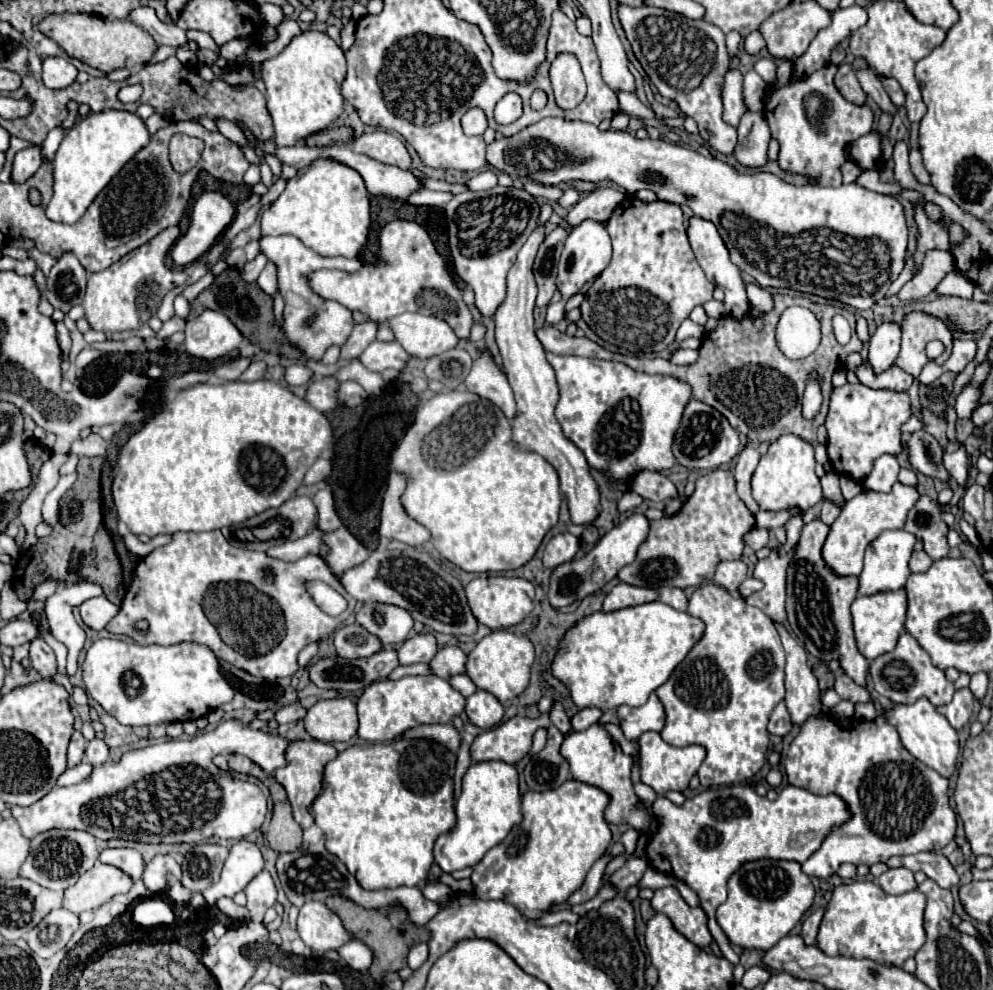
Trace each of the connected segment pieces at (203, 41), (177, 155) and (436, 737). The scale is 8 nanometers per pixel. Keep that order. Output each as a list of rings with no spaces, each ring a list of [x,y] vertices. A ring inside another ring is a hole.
[[[189,30],[187,31],[187,36],[190,40],[195,41],[199,47],[209,48],[219,54],[220,48],[215,44],[209,34],[198,30]]]
[[[175,134],[169,144],[169,158],[172,168],[182,174],[194,168],[200,160],[204,142],[183,134]]]
[[[432,724],[432,726],[418,726],[412,728],[410,732],[404,732],[400,738],[414,738],[414,736],[422,736],[426,740],[434,740],[438,744],[444,744],[446,748],[450,748],[450,752],[458,752],[460,742],[462,742],[462,732],[458,732],[452,724]]]

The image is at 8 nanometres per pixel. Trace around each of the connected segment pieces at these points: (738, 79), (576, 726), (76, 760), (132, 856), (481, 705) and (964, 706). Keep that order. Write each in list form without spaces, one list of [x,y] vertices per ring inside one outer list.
[[[730,68],[724,76],[722,104],[724,104],[724,120],[732,126],[738,126],[742,114],[746,112],[746,104],[742,94],[742,74],[736,68]]]
[[[582,708],[576,716],[572,716],[572,730],[586,730],[590,724],[596,724],[604,710],[600,708]]]
[[[80,732],[72,734],[70,746],[68,746],[68,766],[78,766],[84,760],[84,750],[86,750],[86,740]]]
[[[106,848],[100,854],[100,862],[120,868],[134,882],[140,880],[142,872],[144,872],[144,860],[142,860],[140,852],[134,850],[134,848]]]
[[[476,690],[466,700],[466,714],[472,724],[488,730],[488,728],[494,728],[502,720],[504,706],[490,692]]]
[[[962,688],[962,690],[958,690],[954,694],[954,698],[952,698],[950,704],[938,706],[938,712],[948,718],[950,726],[954,730],[960,730],[964,724],[968,724],[968,720],[972,716],[972,704],[974,704],[972,692],[968,688]]]

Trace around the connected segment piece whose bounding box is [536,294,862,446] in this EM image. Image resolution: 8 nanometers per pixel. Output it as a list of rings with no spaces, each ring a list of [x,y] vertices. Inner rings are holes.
[[[782,294],[774,296],[774,304],[776,304],[774,310],[766,312],[766,314],[758,312],[756,308],[750,308],[750,314],[742,322],[738,322],[730,316],[720,318],[718,328],[702,340],[700,358],[692,366],[676,366],[664,358],[636,358],[636,356],[614,354],[614,352],[604,350],[602,346],[598,346],[596,342],[592,342],[588,338],[576,338],[576,336],[570,338],[570,336],[562,334],[560,330],[556,330],[554,326],[544,326],[544,328],[536,330],[536,338],[540,340],[544,350],[552,352],[552,354],[574,354],[574,356],[586,356],[586,358],[598,358],[598,360],[616,360],[616,362],[628,364],[630,368],[634,368],[638,372],[676,376],[692,386],[694,398],[710,404],[720,414],[724,414],[728,418],[728,422],[738,432],[746,434],[756,446],[760,442],[774,442],[776,438],[780,438],[782,434],[788,434],[788,432],[804,438],[810,444],[816,444],[816,430],[818,430],[818,426],[824,424],[830,394],[834,390],[832,374],[836,370],[844,368],[848,354],[862,350],[862,342],[858,340],[856,332],[852,332],[852,340],[846,346],[836,342],[834,332],[832,332],[832,318],[836,314],[842,314],[844,318],[848,318],[848,322],[852,324],[852,330],[854,330],[856,316],[844,308],[838,308],[838,306],[824,306],[824,304],[810,302],[806,298],[790,298],[790,296],[782,296]],[[788,306],[810,308],[820,322],[822,342],[816,348],[816,352],[804,360],[786,358],[776,344],[776,324]],[[812,370],[820,372],[824,404],[822,404],[820,414],[814,420],[806,420],[802,416],[802,394],[804,394],[808,374]]]

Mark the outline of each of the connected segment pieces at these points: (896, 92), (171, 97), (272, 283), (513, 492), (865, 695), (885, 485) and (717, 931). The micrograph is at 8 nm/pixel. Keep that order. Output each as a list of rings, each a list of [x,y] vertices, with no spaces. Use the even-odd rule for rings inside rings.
[[[879,77],[885,90],[887,91],[893,104],[898,108],[905,103],[905,94],[903,93],[897,80],[894,78]]]
[[[176,56],[158,64],[144,66],[142,80],[136,80],[136,82],[142,82],[142,88],[144,88],[142,102],[154,106],[154,110],[166,116],[168,120],[196,120],[198,116],[208,116],[212,120],[228,118],[232,122],[242,120],[250,126],[250,130],[258,140],[270,140],[274,136],[274,126],[266,110],[266,98],[252,84],[244,88],[234,88],[224,80],[204,82],[196,72],[186,70],[186,66]]]
[[[268,261],[260,275],[257,279],[257,284],[266,292],[266,294],[274,294],[276,292],[276,288],[278,288],[278,280],[277,280],[277,268],[276,266]]]
[[[468,390],[440,392],[434,398],[430,398],[424,406],[420,404],[416,408],[414,424],[410,426],[410,430],[406,432],[406,436],[402,438],[402,442],[398,444],[398,448],[392,454],[390,466],[392,466],[392,470],[396,468],[404,476],[408,476],[408,480],[406,480],[408,486],[402,494],[402,506],[404,506],[406,514],[432,532],[432,544],[446,560],[450,560],[454,566],[458,566],[466,572],[476,572],[476,574],[480,574],[480,572],[504,572],[504,570],[514,570],[514,568],[524,566],[536,554],[536,550],[538,550],[542,538],[546,536],[546,532],[558,522],[558,510],[560,510],[560,504],[562,504],[562,494],[560,494],[560,482],[558,482],[556,470],[536,452],[526,452],[526,450],[520,450],[518,446],[514,446],[512,444],[510,422],[502,414],[502,410],[498,406],[490,404],[490,400],[484,400],[484,398],[480,398],[480,396],[476,396]]]
[[[846,674],[836,678],[834,690],[838,692],[838,696],[842,700],[850,700],[850,702],[868,702],[870,700],[870,692],[862,686],[858,686],[854,680],[850,680]]]
[[[880,456],[870,472],[870,476],[864,480],[864,488],[874,490],[874,492],[890,492],[892,486],[898,482],[898,460],[896,456]]]
[[[718,786],[718,788],[702,790],[700,794],[694,796],[694,834],[680,834],[680,832],[688,830],[690,822],[692,822],[692,808],[688,804],[676,806],[670,800],[666,800],[664,796],[658,796],[652,804],[652,812],[660,822],[658,830],[662,834],[654,834],[650,838],[650,842],[646,844],[648,862],[652,864],[654,870],[682,880],[698,894],[702,910],[708,916],[708,930],[710,930],[712,938],[718,942],[722,954],[734,965],[740,962],[740,957],[734,954],[734,950],[730,950],[730,942],[714,918],[716,908],[726,900],[728,878],[748,860],[776,858],[776,860],[794,860],[794,862],[802,864],[810,854],[814,854],[820,848],[822,840],[832,830],[832,826],[838,826],[850,818],[846,802],[842,798],[838,798],[836,794],[816,796],[816,794],[812,794],[804,788],[796,788],[796,786],[786,786],[774,802],[770,802],[766,796],[758,796],[750,786]]]

